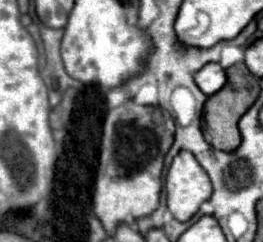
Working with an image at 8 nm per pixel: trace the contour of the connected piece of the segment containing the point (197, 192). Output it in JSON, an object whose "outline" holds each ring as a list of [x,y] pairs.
{"outline":[[[180,151],[166,175],[166,203],[170,213],[178,221],[188,221],[210,195],[212,183],[208,173],[190,151]]]}

